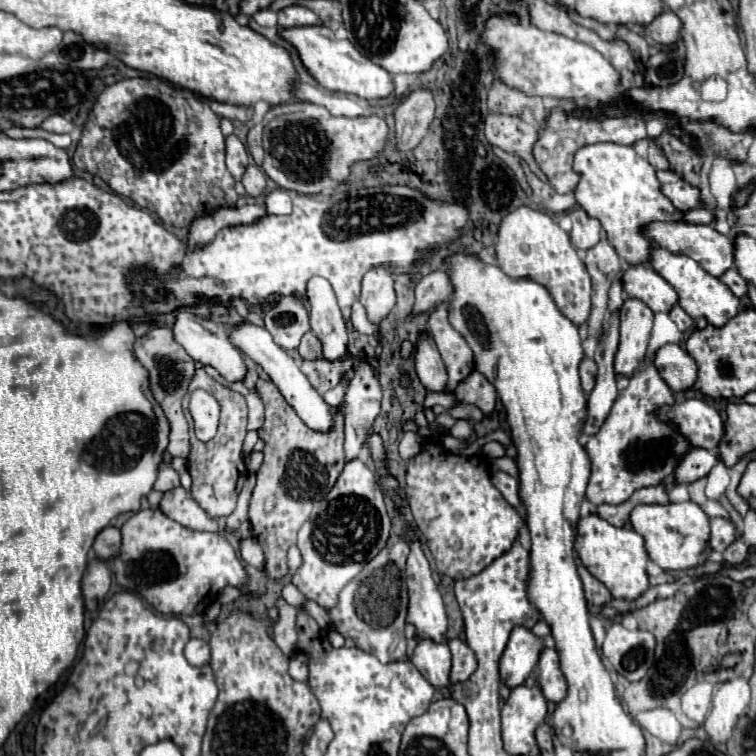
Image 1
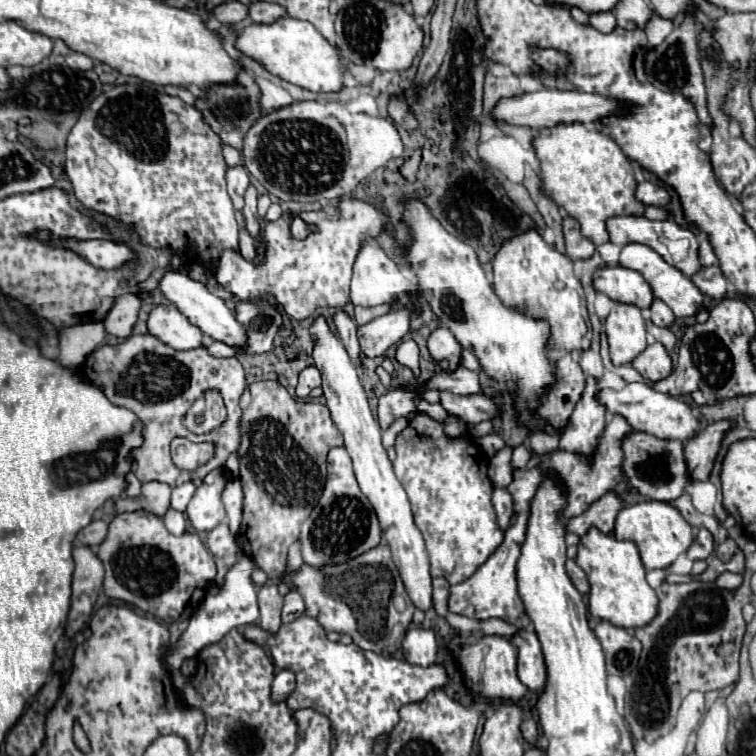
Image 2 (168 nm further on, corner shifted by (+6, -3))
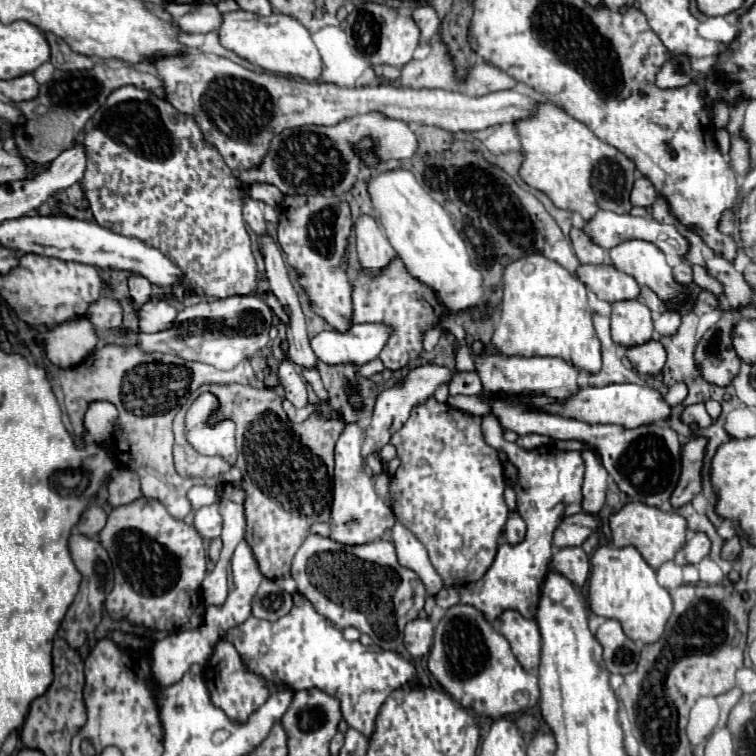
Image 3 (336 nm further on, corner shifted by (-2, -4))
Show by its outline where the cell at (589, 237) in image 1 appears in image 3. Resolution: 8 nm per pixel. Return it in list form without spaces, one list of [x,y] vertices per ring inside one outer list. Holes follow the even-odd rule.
[[[572,228],[570,230],[570,240],[574,246],[574,252],[580,260],[580,264],[602,264],[604,262],[604,250],[600,246],[596,246],[582,230]]]

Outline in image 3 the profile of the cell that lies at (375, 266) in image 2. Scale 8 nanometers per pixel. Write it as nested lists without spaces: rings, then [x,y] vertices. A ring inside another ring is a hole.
[[[362,214],[356,220],[354,232],[356,232],[356,248],[360,264],[372,274],[378,274],[396,256],[382,226],[376,222],[376,218]]]

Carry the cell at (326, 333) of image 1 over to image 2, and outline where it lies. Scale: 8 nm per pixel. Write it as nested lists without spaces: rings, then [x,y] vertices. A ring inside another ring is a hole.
[[[324,315],[314,317],[314,321],[310,325],[310,337],[314,339],[312,359],[322,375],[326,407],[330,409],[330,417],[344,437],[344,447],[352,457],[358,485],[378,515],[382,533],[392,549],[394,563],[400,571],[400,577],[404,581],[410,601],[414,603],[416,609],[428,611],[432,607],[432,577],[430,577],[428,553],[424,549],[424,539],[422,539],[420,529],[414,525],[414,517],[410,511],[410,501],[406,497],[406,491],[400,485],[400,481],[396,479],[396,475],[392,471],[392,463],[386,455],[386,449],[382,447],[382,429],[380,429],[378,421],[374,421],[374,415],[368,407],[368,399],[366,399],[362,381],[358,377],[358,371],[350,363],[350,357],[348,357],[342,341],[338,341],[338,335],[332,331],[332,327]]]

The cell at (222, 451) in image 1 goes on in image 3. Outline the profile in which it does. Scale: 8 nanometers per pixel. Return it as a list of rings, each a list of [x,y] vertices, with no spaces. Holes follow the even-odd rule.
[[[218,504],[204,506],[204,508],[196,510],[196,514],[194,514],[194,528],[206,540],[218,538],[220,532],[222,532],[222,516],[218,512]]]

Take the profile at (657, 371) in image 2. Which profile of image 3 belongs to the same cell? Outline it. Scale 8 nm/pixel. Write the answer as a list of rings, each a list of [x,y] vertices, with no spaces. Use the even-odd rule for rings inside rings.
[[[648,340],[640,346],[628,346],[626,358],[640,374],[658,374],[666,362],[666,350],[658,340]]]

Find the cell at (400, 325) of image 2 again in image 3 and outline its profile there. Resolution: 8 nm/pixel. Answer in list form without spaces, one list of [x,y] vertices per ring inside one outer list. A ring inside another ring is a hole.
[[[352,324],[350,330],[324,330],[310,338],[310,346],[324,364],[356,364],[374,360],[384,348],[390,328],[384,324]]]

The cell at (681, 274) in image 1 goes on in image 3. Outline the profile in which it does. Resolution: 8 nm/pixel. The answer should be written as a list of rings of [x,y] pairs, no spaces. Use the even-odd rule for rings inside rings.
[[[630,240],[608,250],[616,270],[630,274],[640,286],[648,286],[658,298],[670,304],[686,300],[684,286],[680,286],[666,262],[666,256],[650,242]]]

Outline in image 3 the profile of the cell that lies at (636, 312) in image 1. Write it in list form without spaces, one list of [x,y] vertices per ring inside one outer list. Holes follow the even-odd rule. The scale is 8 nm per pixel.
[[[640,300],[612,304],[612,338],[624,346],[644,344],[652,338],[654,326],[650,308]]]

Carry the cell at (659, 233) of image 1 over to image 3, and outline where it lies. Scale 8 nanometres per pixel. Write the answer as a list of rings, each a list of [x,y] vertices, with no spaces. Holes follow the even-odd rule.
[[[598,210],[598,214],[594,214],[594,218],[590,218],[586,224],[584,224],[584,232],[586,236],[602,246],[602,248],[614,248],[618,246],[620,242],[626,242],[626,240],[646,240],[646,242],[652,242],[654,246],[658,246],[666,256],[678,256],[678,258],[684,258],[684,254],[688,252],[688,242],[680,236],[680,232],[672,226],[672,224],[660,224],[656,222],[654,218],[638,218],[638,216],[632,216],[632,214],[616,214],[616,212],[610,212],[610,210]]]

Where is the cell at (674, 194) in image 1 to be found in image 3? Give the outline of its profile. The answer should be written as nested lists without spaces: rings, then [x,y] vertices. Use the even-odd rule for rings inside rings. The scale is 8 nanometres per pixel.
[[[638,178],[634,182],[634,188],[630,192],[632,206],[646,206],[648,208],[656,198],[658,198],[658,192],[648,178]]]

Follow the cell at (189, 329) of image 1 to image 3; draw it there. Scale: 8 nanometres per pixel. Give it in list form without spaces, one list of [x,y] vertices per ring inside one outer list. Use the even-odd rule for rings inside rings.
[[[150,300],[136,308],[138,314],[138,326],[142,332],[160,332],[172,326],[172,320],[176,318],[176,308],[168,304],[166,300]]]

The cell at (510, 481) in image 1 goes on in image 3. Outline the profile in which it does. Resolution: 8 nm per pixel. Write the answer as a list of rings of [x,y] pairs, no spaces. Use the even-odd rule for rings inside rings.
[[[516,512],[516,514],[512,514],[512,516],[508,518],[508,522],[506,522],[504,540],[506,540],[510,546],[514,546],[514,544],[522,542],[524,536],[526,536],[526,524],[524,524],[524,520],[522,520],[522,518],[518,516],[518,512]]]

